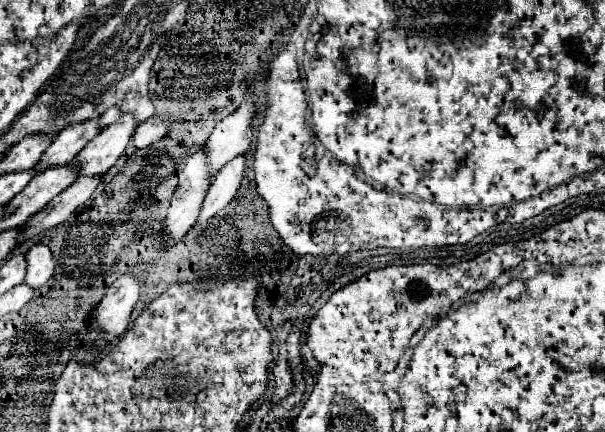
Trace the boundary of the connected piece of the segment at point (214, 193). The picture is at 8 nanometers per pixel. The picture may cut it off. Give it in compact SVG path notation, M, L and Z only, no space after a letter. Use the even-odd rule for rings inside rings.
M237 156L235 160L231 160L231 164L223 168L223 172L219 172L219 176L215 176L203 200L203 206L197 218L199 224L211 220L221 208L225 208L235 198L235 192L243 178L243 170L245 170L245 156Z

